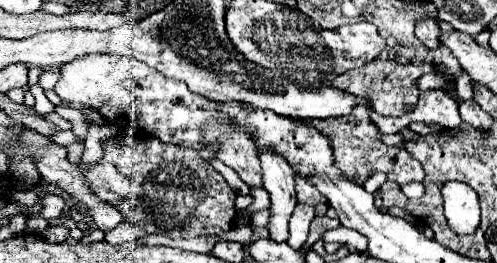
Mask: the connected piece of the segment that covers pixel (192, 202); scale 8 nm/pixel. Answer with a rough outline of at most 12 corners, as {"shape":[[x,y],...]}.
{"shape":[[105,144],[89,190],[149,234],[217,236],[235,192],[195,150]]}

